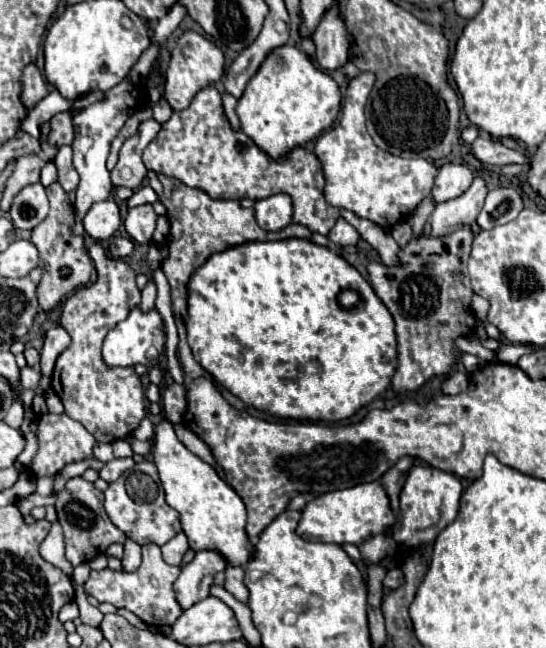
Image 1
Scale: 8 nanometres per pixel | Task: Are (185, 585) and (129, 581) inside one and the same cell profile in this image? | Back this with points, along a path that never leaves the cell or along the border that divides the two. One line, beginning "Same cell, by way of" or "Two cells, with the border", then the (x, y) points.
Two cells, with the border (181, 566), (180, 576), (174, 582), (174, 592), (176, 593), (178, 604), (184, 610)

